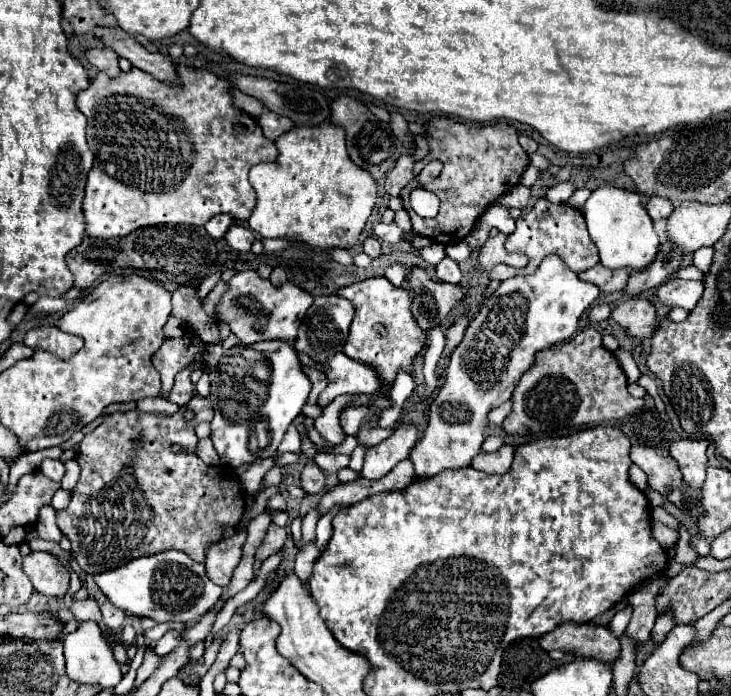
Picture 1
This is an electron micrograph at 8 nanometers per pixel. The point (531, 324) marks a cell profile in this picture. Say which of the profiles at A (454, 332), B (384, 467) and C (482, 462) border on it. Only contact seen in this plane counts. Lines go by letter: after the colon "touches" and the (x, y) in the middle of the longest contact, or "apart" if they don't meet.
A: touches (459, 342)
B: touches (411, 448)
C: touches (474, 457)

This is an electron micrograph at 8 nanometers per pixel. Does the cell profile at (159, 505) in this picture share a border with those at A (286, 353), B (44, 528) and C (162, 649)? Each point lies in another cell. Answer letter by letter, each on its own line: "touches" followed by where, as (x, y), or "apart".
A: touches (212, 408)
B: touches (57, 524)
C: apart

